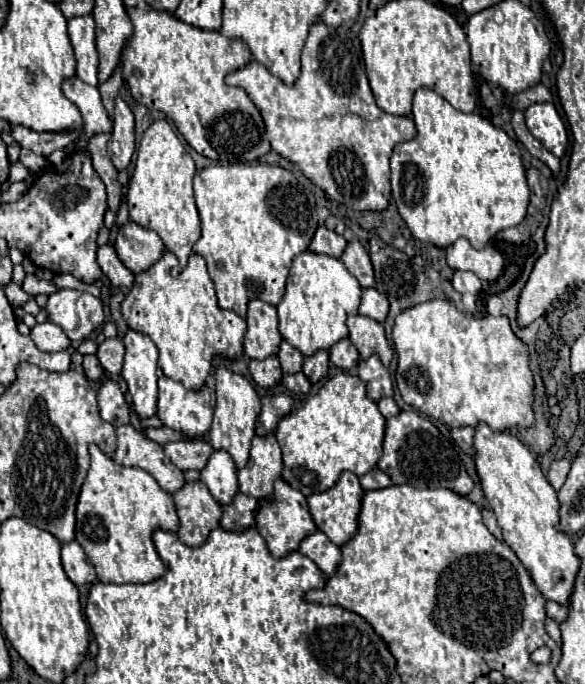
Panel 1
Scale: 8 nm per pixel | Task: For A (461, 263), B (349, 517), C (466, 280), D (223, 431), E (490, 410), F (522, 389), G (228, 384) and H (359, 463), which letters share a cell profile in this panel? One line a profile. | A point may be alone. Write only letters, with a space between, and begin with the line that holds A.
A
B
C
D G
E F
H

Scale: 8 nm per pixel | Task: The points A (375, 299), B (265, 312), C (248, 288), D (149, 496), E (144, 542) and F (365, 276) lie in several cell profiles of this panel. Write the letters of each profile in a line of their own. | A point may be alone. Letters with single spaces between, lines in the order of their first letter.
A
B
C
D E
F

